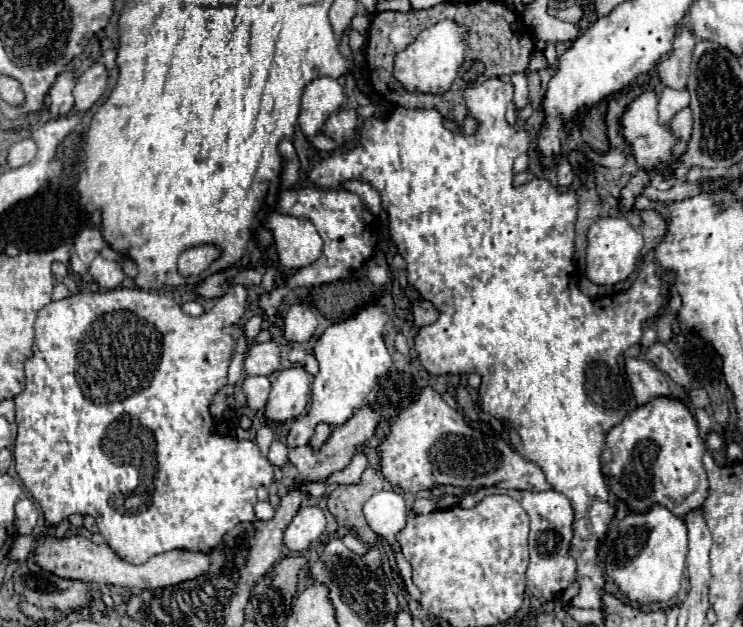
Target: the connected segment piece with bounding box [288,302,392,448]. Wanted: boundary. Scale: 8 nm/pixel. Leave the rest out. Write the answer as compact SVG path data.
M372 302L372 304L366 304L356 316L344 322L332 324L318 338L314 346L314 356L320 364L320 370L312 382L310 410L304 420L292 422L292 428L288 434L290 448L308 444L316 424L320 422L342 426L364 404L364 398L376 386L378 378L390 370L392 358L382 338L384 324L386 324L386 312L376 302Z

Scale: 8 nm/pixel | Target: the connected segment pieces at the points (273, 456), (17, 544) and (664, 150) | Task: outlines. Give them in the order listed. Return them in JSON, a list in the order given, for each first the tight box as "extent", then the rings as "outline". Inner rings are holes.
[{"extent":[268,440,288,466],"outline":[[[274,440],[274,442],[272,442],[272,446],[270,446],[268,460],[270,460],[272,464],[276,464],[276,466],[284,466],[284,464],[288,462],[286,454],[288,454],[288,448],[286,448],[284,444],[280,444],[278,440]]]},{"extent":[8,536,34,562],"outline":[[[18,536],[12,544],[12,550],[8,552],[8,560],[10,562],[16,562],[16,560],[26,560],[30,550],[32,550],[32,544],[34,544],[34,536]]]},{"extent":[622,90,676,170],"outline":[[[650,90],[644,92],[640,98],[636,98],[628,110],[622,116],[622,136],[626,138],[626,142],[630,144],[630,154],[634,156],[636,164],[646,168],[646,170],[668,170],[668,162],[674,162],[676,158],[672,158],[672,146],[676,142],[676,138],[670,132],[670,126],[662,126],[658,122],[658,96]]]}]

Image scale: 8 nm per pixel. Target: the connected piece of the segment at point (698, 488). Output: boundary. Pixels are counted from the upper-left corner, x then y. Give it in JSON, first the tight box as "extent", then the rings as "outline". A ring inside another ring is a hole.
{"extent":[602,398,708,518],"outline":[[[652,398],[644,406],[632,410],[618,426],[610,430],[610,434],[606,436],[606,450],[602,454],[602,462],[612,494],[628,502],[630,510],[644,512],[652,504],[664,504],[668,510],[682,518],[690,510],[700,508],[708,496],[708,480],[706,470],[702,466],[704,452],[706,442],[698,432],[698,424],[690,408],[676,398]]]}

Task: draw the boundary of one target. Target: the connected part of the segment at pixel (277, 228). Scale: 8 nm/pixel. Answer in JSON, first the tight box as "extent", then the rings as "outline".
{"extent":[264,212,322,270],"outline":[[[272,212],[264,226],[274,234],[278,260],[284,268],[300,270],[320,258],[322,238],[310,220]]]}

